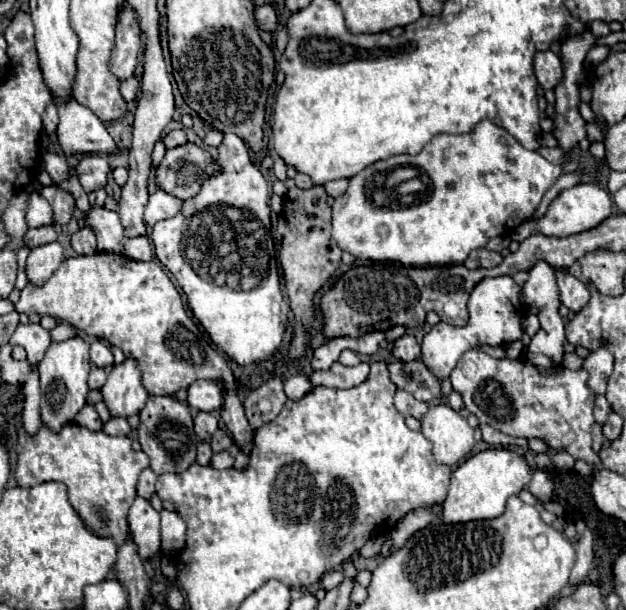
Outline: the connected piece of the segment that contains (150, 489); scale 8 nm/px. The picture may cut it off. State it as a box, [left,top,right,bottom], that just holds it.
[138,468,156,498]

